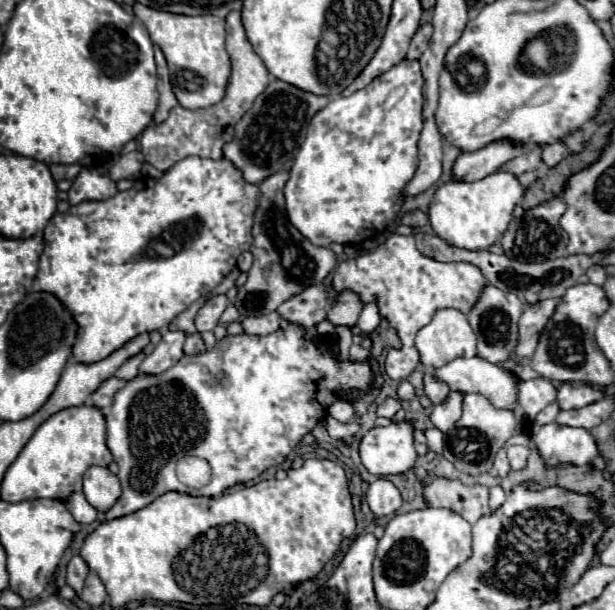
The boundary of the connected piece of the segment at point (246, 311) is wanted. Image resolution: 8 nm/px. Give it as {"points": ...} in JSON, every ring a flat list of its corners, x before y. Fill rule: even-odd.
{"points":[[279,171,277,175,271,175,261,187,259,207,255,213,255,225,253,225,253,267,247,273,245,285,239,289,237,297,233,299,233,305,237,307,241,317,259,317,275,311,281,303,287,299,299,295,303,289,321,283,337,265,335,253,327,247,317,247,309,243,289,221,285,213,285,197,283,187,287,183,287,173],[281,255,285,255,285,265,281,261]]}

